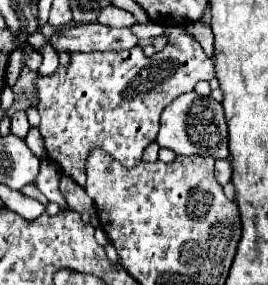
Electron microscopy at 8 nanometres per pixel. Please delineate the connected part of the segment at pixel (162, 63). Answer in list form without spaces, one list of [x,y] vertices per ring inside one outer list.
[[[166,26],[168,44],[162,52],[146,58],[140,46],[122,52],[86,52],[72,54],[68,68],[58,68],[52,76],[38,78],[38,112],[42,116],[40,134],[44,138],[48,158],[56,162],[64,174],[72,176],[80,186],[86,182],[86,160],[90,150],[102,148],[124,168],[134,168],[142,160],[142,152],[156,140],[160,128],[162,110],[180,94],[192,92],[200,80],[214,78],[214,64],[204,54],[198,40],[186,30],[186,26]]]

